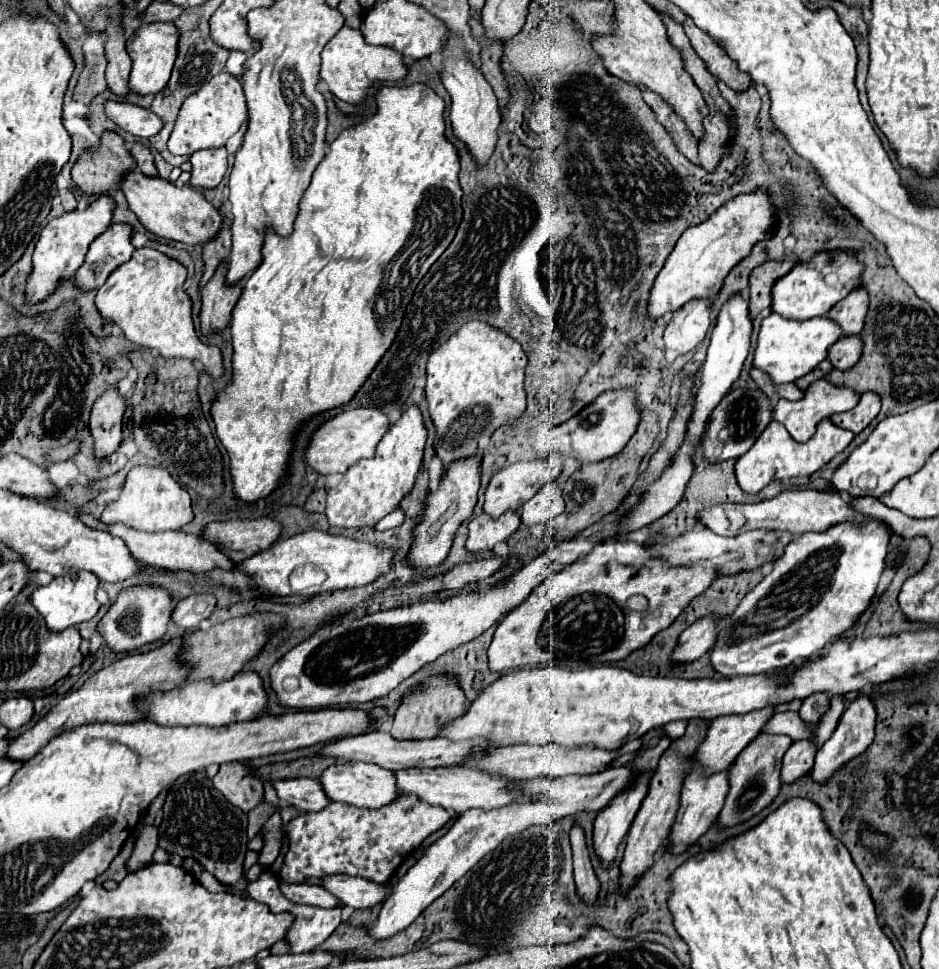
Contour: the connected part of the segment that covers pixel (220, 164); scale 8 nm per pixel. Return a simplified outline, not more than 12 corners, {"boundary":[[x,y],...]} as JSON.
{"boundary":[[226,149],[190,157],[196,187],[216,187],[228,165]]}

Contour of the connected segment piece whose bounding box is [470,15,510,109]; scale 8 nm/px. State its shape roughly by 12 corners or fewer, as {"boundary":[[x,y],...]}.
{"boundary":[[470,15],[472,37],[480,43],[480,63],[500,109],[508,87],[500,71],[502,41],[484,33],[482,19]]}

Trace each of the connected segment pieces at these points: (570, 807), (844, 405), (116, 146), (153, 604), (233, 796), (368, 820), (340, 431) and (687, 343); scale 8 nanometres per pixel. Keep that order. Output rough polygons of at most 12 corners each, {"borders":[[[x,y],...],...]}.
{"borders":[[[628,763],[530,779],[520,799],[464,811],[392,887],[372,937],[406,929],[504,837],[600,811]],[[818,379],[798,401],[780,399],[774,419],[796,441],[818,421],[850,411],[860,395]],[[104,131],[72,167],[90,195],[134,169],[124,139]],[[120,591],[98,631],[116,653],[164,637],[170,595]],[[224,763],[214,787],[244,813],[264,799],[264,785],[244,763]],[[416,795],[286,825],[280,877],[386,883],[450,815]],[[348,407],[310,437],[304,461],[322,475],[372,457],[390,419]],[[694,299],[666,325],[664,347],[696,349],[710,327],[710,301]]]}

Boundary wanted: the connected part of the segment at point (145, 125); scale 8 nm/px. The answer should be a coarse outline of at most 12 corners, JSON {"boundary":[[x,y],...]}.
{"boundary":[[108,99],[104,111],[120,129],[148,139],[162,129],[150,109]]}

